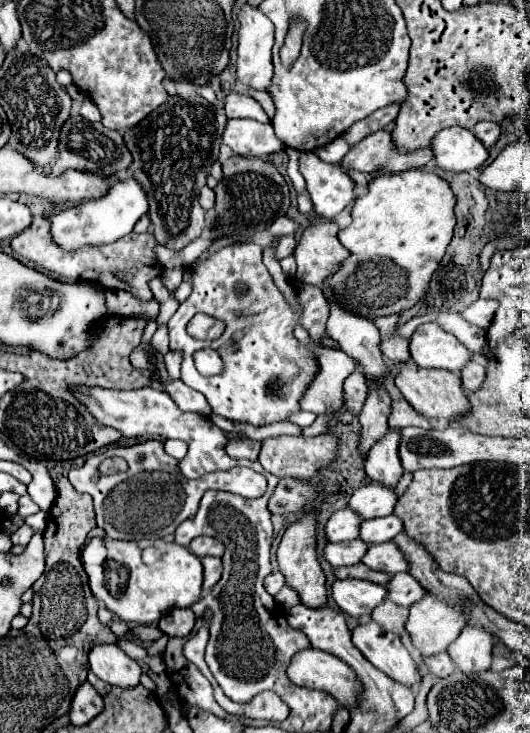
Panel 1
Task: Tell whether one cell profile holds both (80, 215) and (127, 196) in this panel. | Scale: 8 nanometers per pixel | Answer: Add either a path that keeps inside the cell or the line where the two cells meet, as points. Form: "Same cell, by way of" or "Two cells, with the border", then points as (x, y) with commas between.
Same cell, by way of (103, 211)

